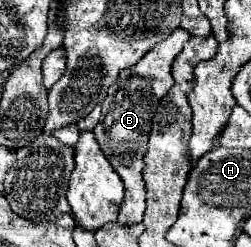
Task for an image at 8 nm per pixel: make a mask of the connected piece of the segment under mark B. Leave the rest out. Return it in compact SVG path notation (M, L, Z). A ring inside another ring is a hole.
M174 29L168 39L160 41L158 45L154 45L154 49L150 49L140 61L138 65L132 65L128 69L124 69L116 83L110 85L104 101L102 101L102 119L98 121L98 125L94 127L94 137L102 149L102 153L106 155L106 159L112 163L114 171L122 177L124 181L124 189L126 189L126 197L118 215L118 223L140 223L144 217L144 197L146 197L146 189L144 189L144 179L142 179L142 171L144 171L144 153L148 147L148 137L150 137L150 129L152 129L152 117L154 111L160 103L160 99L168 93L168 89L174 85L170 67L174 57L182 51L182 45L190 39L190 33L184 29Z

